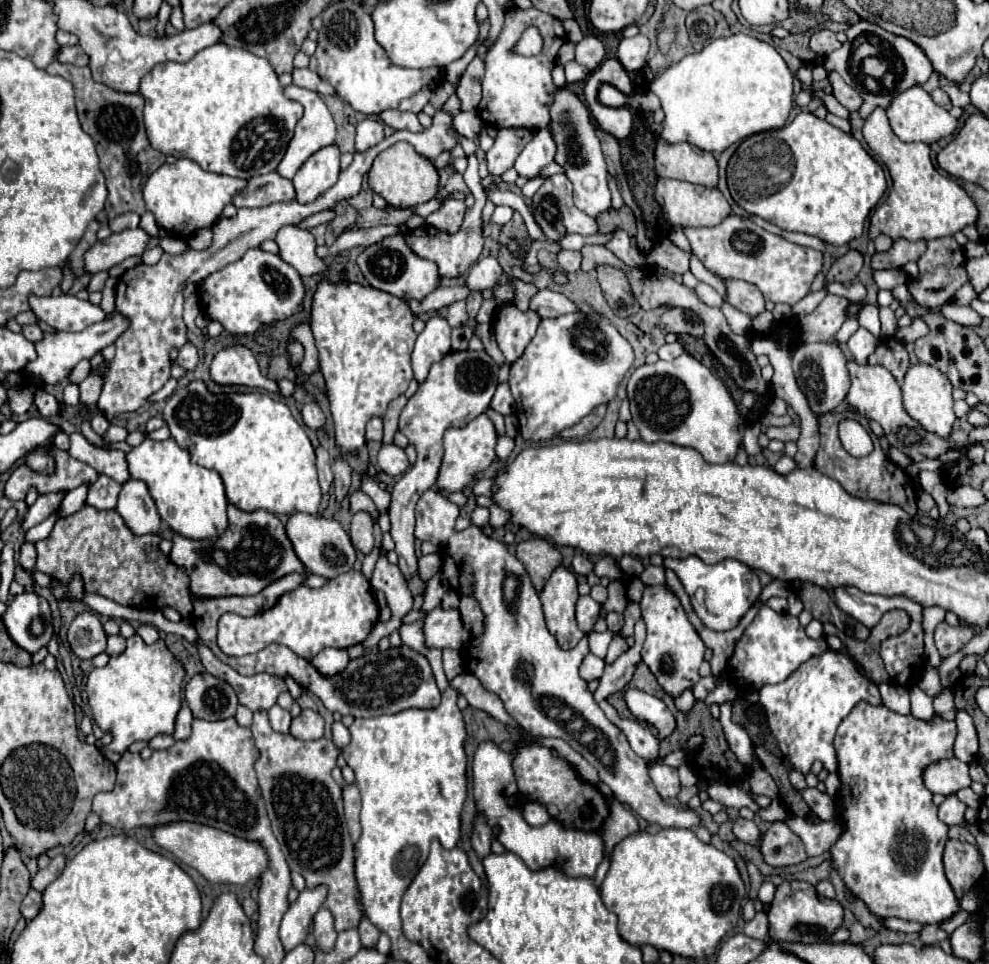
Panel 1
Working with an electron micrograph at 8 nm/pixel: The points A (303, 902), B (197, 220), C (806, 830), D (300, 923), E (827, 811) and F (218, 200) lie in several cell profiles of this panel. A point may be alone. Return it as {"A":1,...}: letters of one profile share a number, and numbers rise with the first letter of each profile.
{"A":1,"B":2,"C":3,"D":1,"E":4,"F":2}

